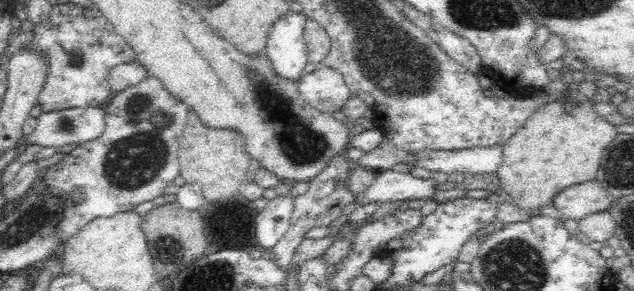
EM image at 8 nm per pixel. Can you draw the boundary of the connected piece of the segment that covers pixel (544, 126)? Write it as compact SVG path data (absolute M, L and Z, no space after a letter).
M584 98L583 103L573 107L568 113L558 101L552 101L539 107L524 122L518 133L515 133L503 145L503 158L496 172L498 184L512 198L512 204L518 210L538 214L542 209L553 206L554 197L564 189L594 180L601 166L603 153L612 139L618 135L616 125L612 125L593 108L592 102Z

